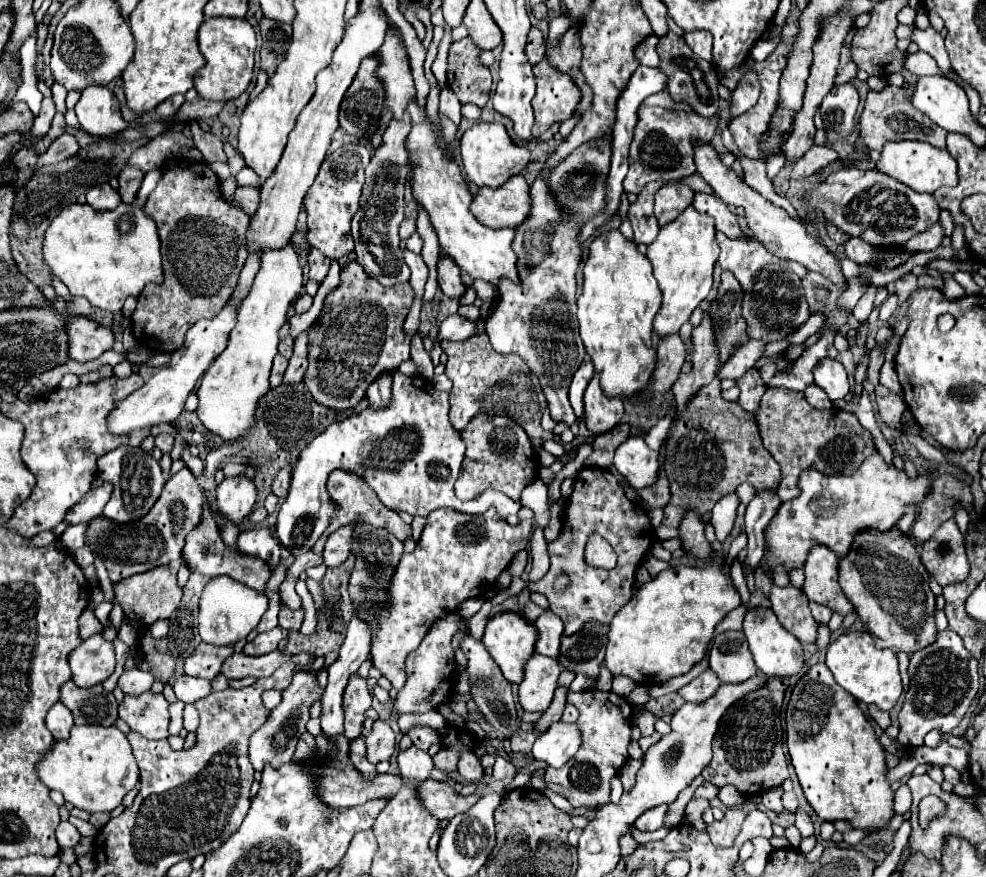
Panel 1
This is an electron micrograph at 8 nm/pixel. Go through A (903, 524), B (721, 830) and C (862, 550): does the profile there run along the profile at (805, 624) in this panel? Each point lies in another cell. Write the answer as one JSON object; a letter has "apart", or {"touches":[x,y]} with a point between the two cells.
{"A":"apart","B":"apart","C":"apart"}

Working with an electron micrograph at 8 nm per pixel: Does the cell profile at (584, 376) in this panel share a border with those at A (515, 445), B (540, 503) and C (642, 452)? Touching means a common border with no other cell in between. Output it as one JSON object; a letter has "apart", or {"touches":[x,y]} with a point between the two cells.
{"A":"apart","B":"apart","C":"apart"}

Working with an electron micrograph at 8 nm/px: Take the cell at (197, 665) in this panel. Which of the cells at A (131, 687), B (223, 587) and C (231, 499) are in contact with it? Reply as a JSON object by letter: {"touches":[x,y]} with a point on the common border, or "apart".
{"A":"apart","B":{"touches":[216,645]},"C":"apart"}

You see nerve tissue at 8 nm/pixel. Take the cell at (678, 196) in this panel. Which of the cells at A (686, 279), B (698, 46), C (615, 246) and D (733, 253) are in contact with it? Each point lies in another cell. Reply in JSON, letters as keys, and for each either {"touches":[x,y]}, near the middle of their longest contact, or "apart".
{"A":{"touches":[677,216]},"B":"apart","C":"apart","D":"apart"}

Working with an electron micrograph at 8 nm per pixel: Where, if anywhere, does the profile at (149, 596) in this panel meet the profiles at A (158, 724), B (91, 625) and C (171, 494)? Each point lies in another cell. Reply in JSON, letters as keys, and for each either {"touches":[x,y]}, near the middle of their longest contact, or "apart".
{"A":"apart","B":"apart","C":{"touches":[140,573]}}

